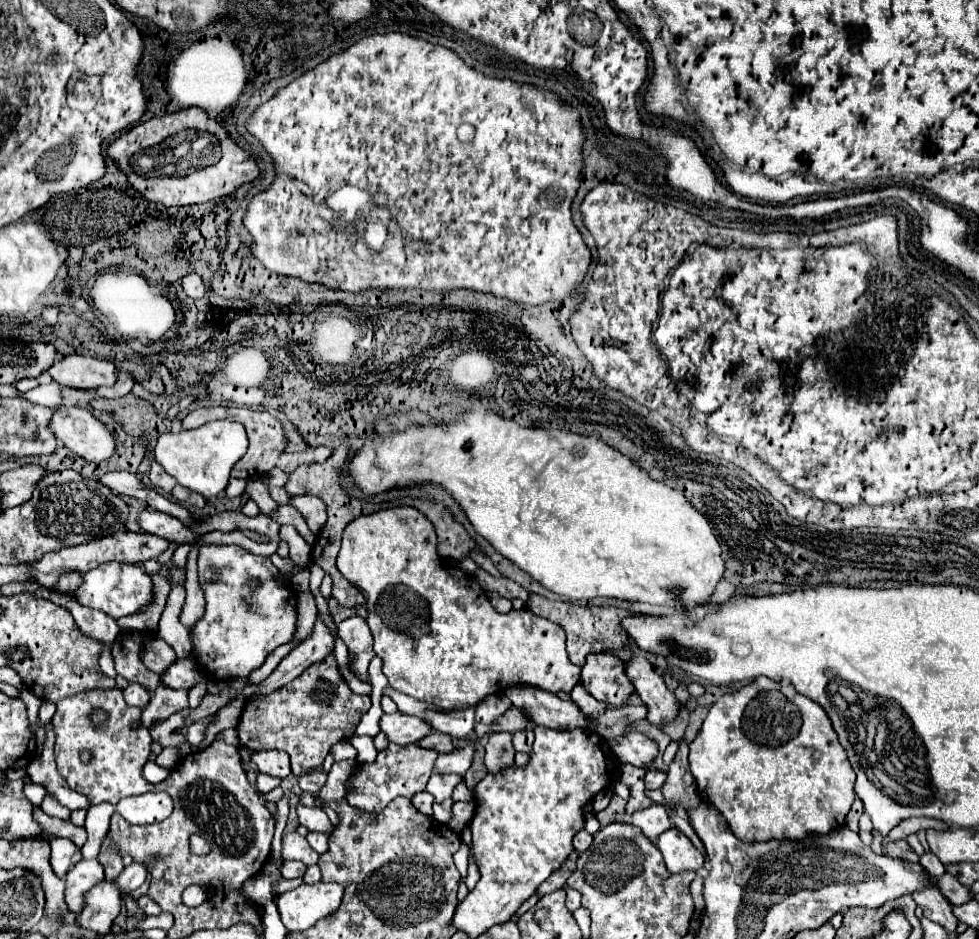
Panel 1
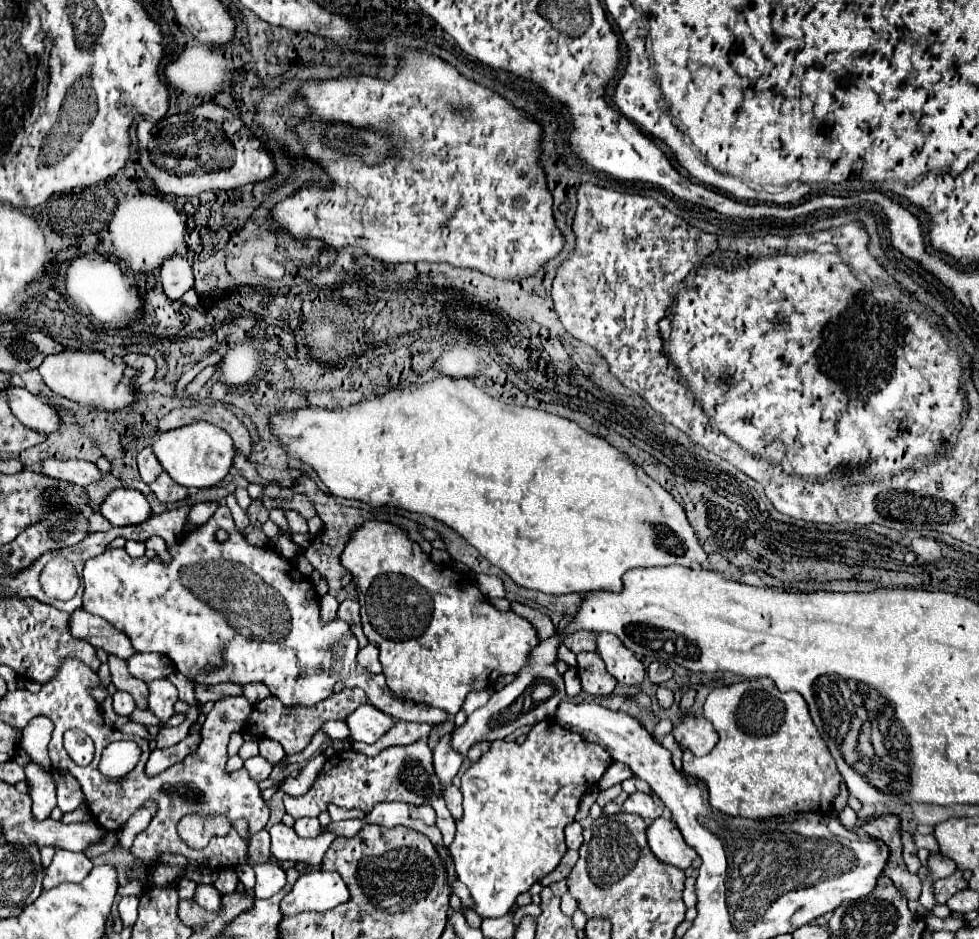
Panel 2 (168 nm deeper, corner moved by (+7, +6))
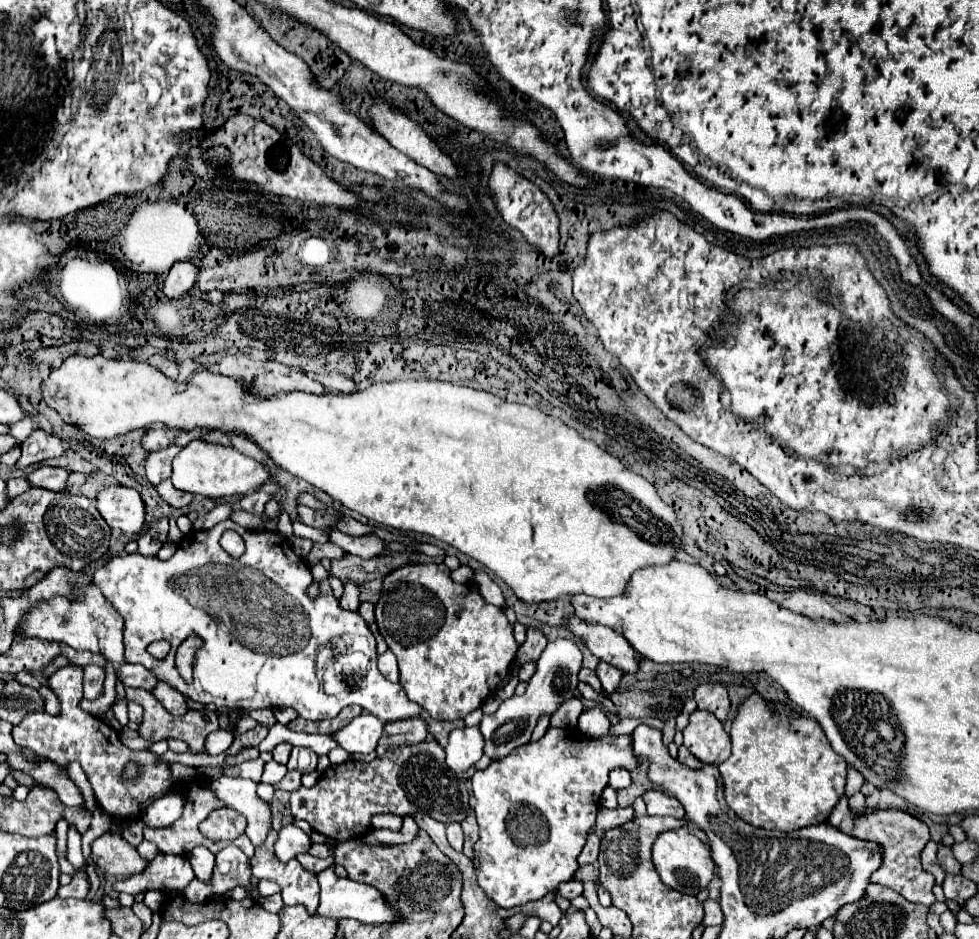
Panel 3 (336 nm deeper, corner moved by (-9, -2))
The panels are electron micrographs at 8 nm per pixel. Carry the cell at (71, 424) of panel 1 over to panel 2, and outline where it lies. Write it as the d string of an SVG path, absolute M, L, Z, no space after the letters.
M10 387L4 395L10 401L12 413L26 427L46 433L46 435L60 431L60 427L62 427L60 413L50 403L46 403L40 395L34 395L28 389L20 389L20 387Z

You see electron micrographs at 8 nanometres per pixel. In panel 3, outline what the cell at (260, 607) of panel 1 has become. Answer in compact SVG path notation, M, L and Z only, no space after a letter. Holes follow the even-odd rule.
M228 519L214 525L212 529L186 533L178 545L178 551L166 561L160 561L158 557L144 557L140 553L132 553L124 557L116 555L104 567L96 569L94 583L102 589L104 597L124 617L126 663L138 663L138 665L144 665L146 669L152 669L158 681L172 685L184 697L198 701L202 705L216 705L216 707L228 707L228 709L292 707L294 711L298 711L302 719L312 719L312 721L334 719L348 705L360 705L364 711L376 715L382 721L418 717L422 711L418 705L414 705L414 701L408 701L408 695L404 693L400 683L386 681L384 675L378 671L376 641L372 631L368 629L360 613L340 609L340 603L332 595L332 589L326 579L320 581L320 595L314 601L308 599L306 589L312 583L310 567L306 565L306 561L294 555L288 539L282 537L278 531L248 531ZM226 529L238 531L244 539L246 551L240 559L234 559L230 555L218 555L218 553L226 553L218 543ZM344 633L348 633L350 637L356 637L356 641L364 640L360 646L360 653L368 657L368 673L364 673L364 687L352 689L352 693L344 693L344 697L332 697L322 691L322 685L316 677L316 667L314 667L316 653L332 637L338 637ZM190 635L200 637L204 645L196 651L196 657L194 657L194 667L192 667L194 683L186 685L174 667L174 653L178 645ZM160 639L168 641L172 649L164 659L154 659L150 653L146 653L146 647L152 641L160 641Z

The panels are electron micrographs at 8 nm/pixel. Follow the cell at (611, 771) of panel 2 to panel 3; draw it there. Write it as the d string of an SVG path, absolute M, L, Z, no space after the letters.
M614 769L610 773L610 787L614 787L616 791L622 787L628 787L630 783L632 783L632 779L630 779L630 773L626 769Z

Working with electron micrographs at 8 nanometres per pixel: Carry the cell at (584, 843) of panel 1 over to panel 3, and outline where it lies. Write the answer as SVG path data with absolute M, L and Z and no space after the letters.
M590 833L588 841L586 841L586 845L584 845L584 849L582 849L580 857L578 857L578 865L584 867L584 865L594 863L596 857L598 857L598 849L600 849L600 837L596 833Z

